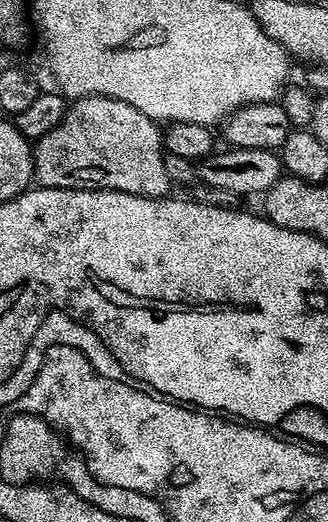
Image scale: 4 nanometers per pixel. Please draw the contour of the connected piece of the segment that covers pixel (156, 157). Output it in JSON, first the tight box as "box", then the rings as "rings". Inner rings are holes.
{"box":[32,94,174,198],"rings":[[[89,94],[86,98],[75,99],[65,109],[60,123],[50,128],[50,132],[46,132],[41,138],[35,139],[32,147],[34,182],[40,188],[117,190],[134,196],[163,198],[174,186],[166,174],[165,153],[164,134],[156,119],[138,112],[138,108],[122,100]]]}

